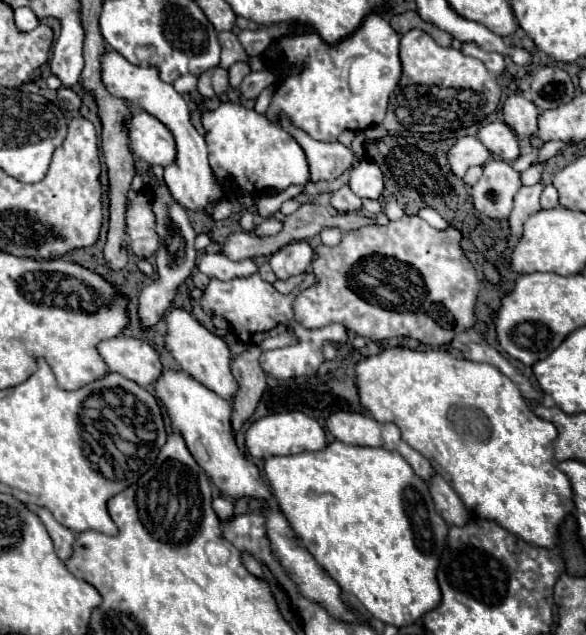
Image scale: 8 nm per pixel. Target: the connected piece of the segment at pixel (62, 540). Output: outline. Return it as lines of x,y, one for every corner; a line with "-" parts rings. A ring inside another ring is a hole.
37,507
37,517
43,521
43,525
47,527
47,533
55,545
55,553
65,561
71,555
71,545
75,541
75,533
67,527
63,527
61,523
57,523
57,519
53,519
51,511
45,507

